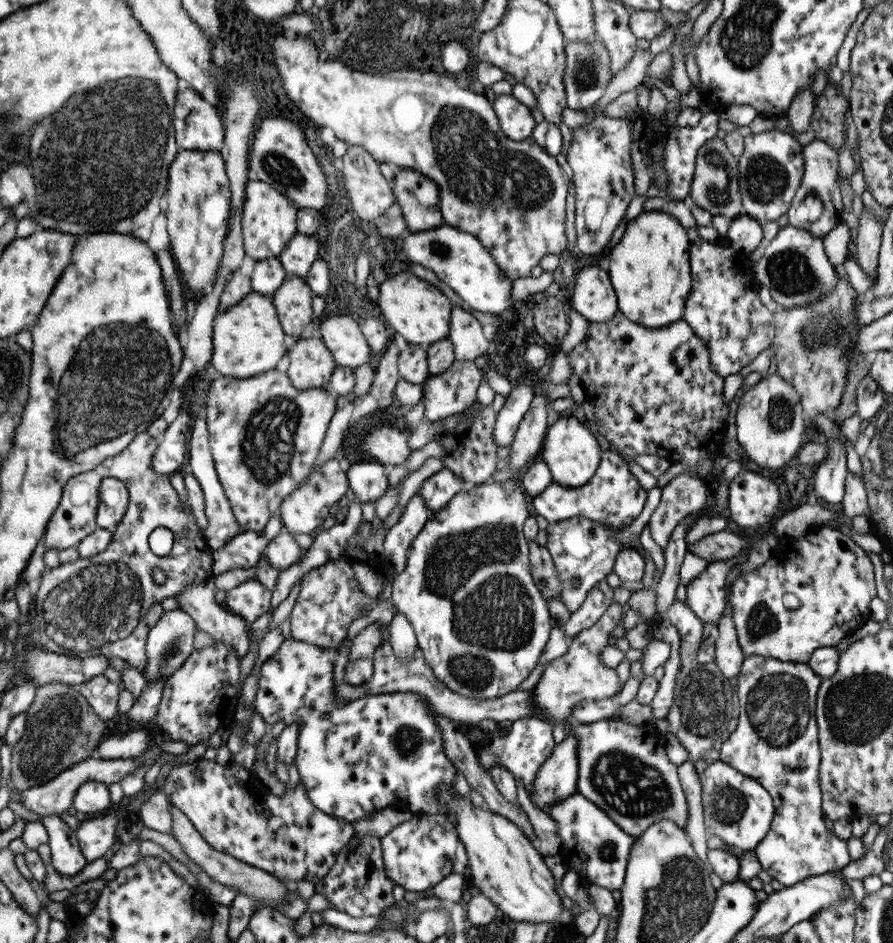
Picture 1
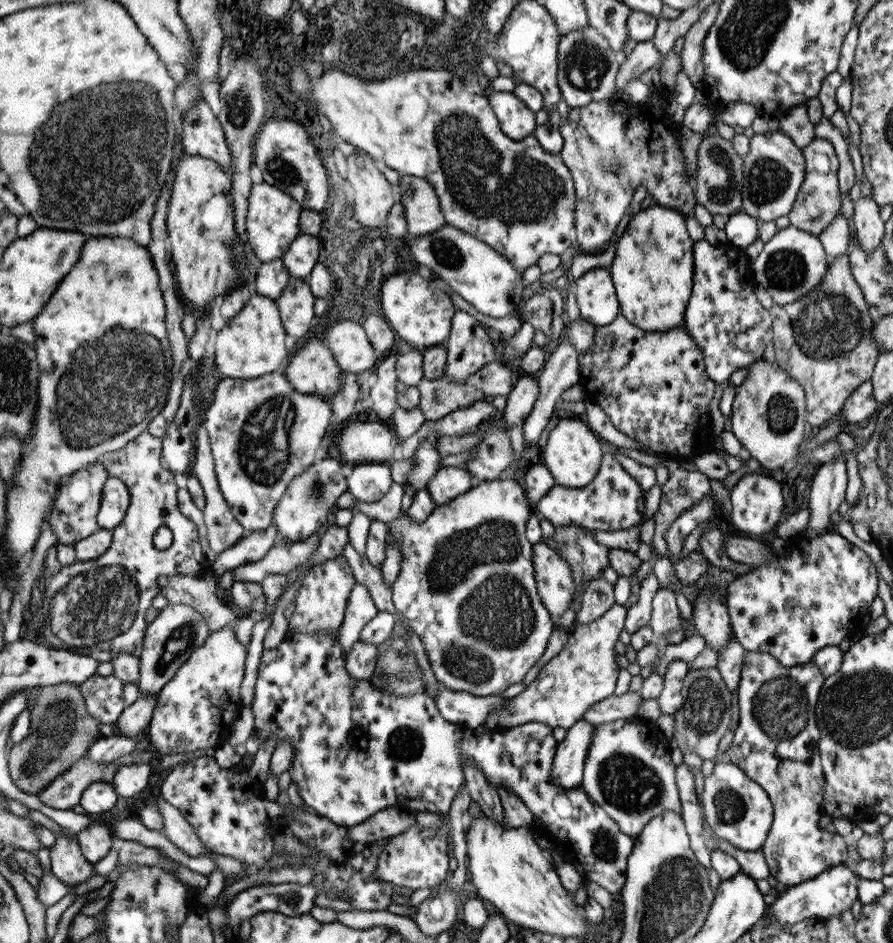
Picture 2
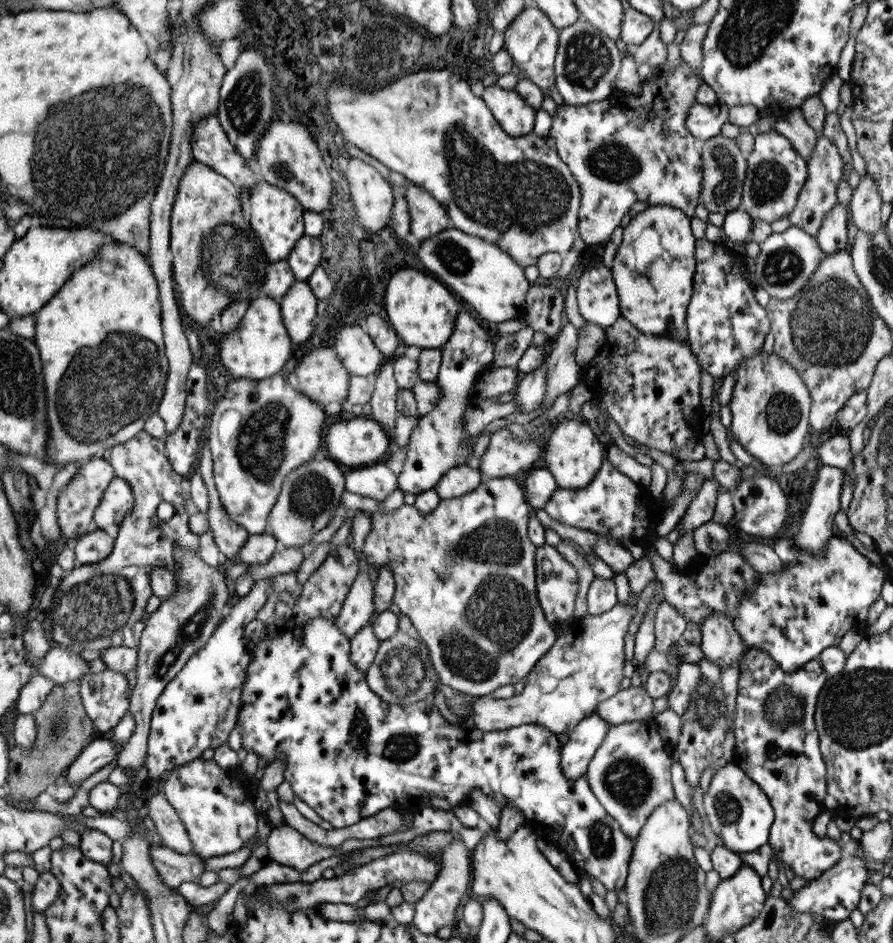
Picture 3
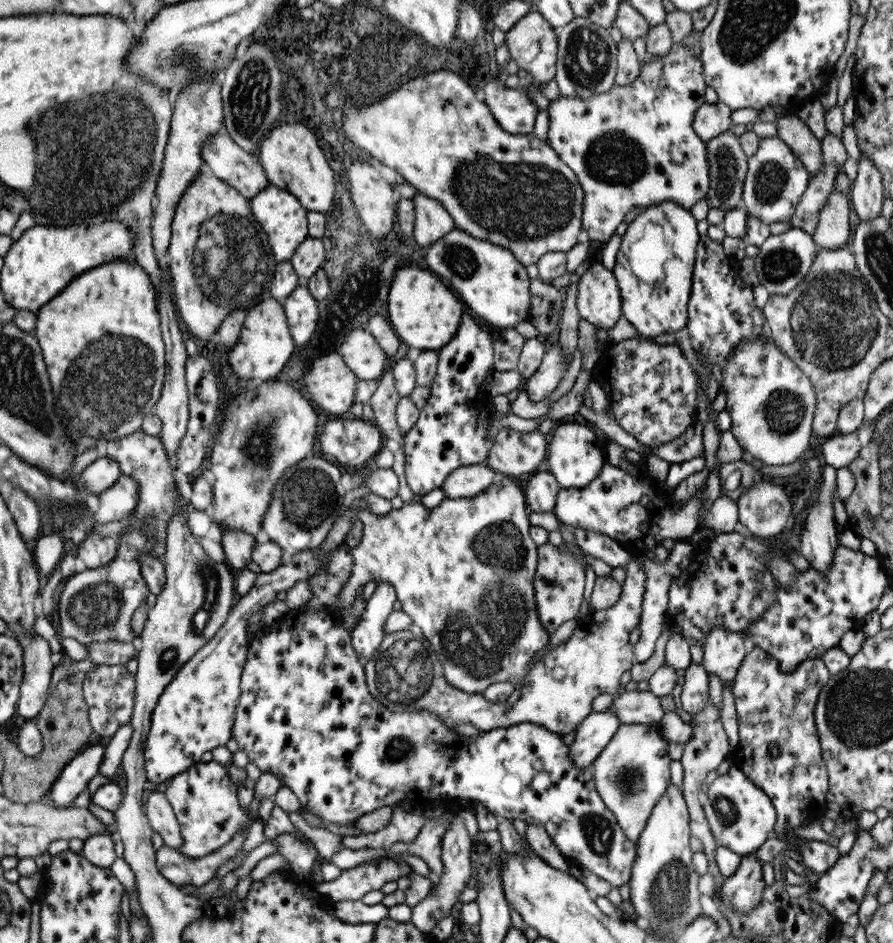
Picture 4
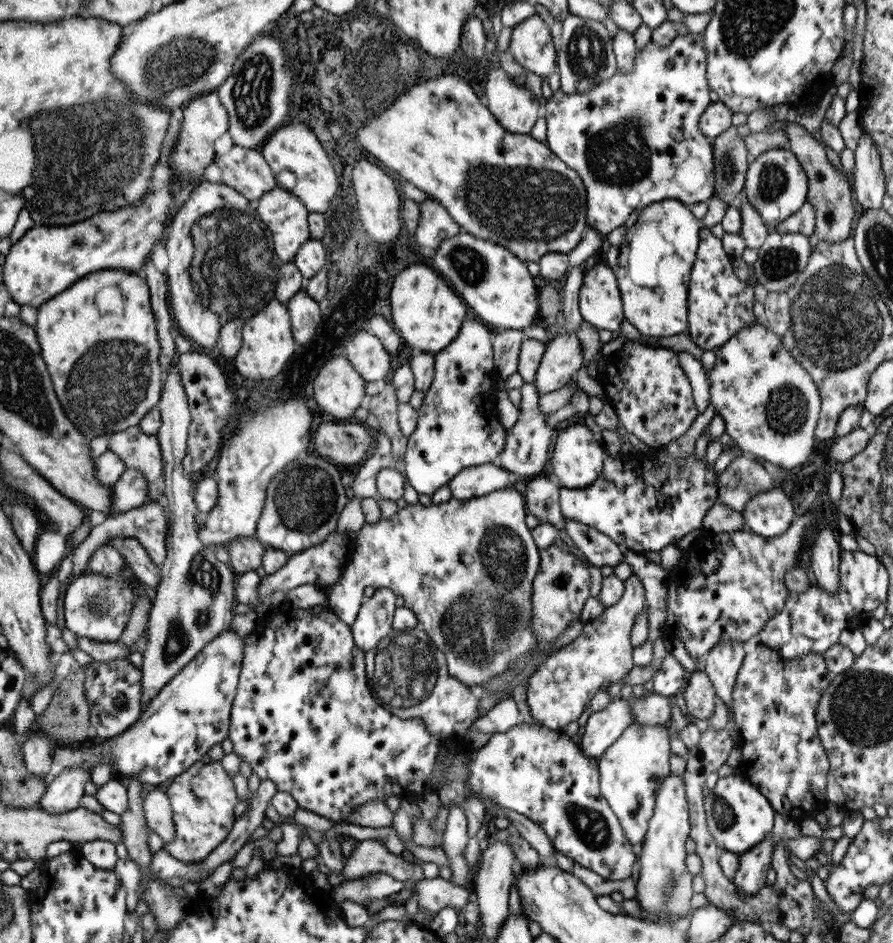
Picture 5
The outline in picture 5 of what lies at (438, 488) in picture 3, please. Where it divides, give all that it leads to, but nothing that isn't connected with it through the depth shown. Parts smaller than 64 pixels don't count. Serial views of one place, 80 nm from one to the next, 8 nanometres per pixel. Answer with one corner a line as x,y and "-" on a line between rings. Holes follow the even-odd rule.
492,463
467,467
449,479
446,487
453,498
469,500
511,485
513,481
507,477
508,473
504,468

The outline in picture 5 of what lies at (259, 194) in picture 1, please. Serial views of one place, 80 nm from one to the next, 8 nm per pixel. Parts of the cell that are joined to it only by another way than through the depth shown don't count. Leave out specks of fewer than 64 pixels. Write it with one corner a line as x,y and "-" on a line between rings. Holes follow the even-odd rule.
275,186
270,191
265,192
255,202
255,212
269,230
273,241
273,253
281,263
292,262
299,247
310,238
308,233
308,222
306,216
308,212
301,204
301,201
285,189

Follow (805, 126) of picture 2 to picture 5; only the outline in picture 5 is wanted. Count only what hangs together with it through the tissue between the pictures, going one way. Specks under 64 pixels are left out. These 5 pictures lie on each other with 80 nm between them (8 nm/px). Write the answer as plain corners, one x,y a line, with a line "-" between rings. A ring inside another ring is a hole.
787,122
782,130
787,137
788,150
795,156
807,178
805,201
814,206
815,224
813,232
808,236
809,245
813,248
823,240
827,243
845,240
851,232
851,222
858,209
852,196
851,177
844,172
838,174
835,171
835,168
827,161
825,147
814,140
802,125

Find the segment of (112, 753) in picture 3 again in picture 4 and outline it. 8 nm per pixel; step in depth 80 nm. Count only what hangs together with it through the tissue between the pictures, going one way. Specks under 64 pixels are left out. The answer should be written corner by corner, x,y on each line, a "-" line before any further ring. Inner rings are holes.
97,740
95,744
89,745
89,748
69,759
49,795
54,806
71,806
72,800
86,788
89,780
98,774
103,758
104,740

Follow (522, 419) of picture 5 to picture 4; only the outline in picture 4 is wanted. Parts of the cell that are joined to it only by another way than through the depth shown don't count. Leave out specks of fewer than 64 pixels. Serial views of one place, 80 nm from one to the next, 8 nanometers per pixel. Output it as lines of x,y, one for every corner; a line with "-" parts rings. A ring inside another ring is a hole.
498,428
483,464
497,474
519,476
535,473
545,458
547,442
537,428
529,433

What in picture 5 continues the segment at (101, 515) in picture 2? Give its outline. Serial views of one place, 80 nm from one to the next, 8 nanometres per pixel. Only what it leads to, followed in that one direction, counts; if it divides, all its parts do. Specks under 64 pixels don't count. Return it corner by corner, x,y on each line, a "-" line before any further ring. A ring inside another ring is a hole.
126,468
110,488
111,514
127,513
146,502
146,484
136,468

